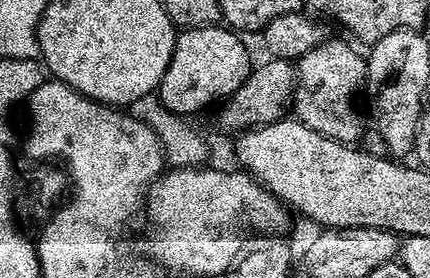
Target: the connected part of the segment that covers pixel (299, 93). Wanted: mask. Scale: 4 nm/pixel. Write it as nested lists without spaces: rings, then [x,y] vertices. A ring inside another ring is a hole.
[[[326,38],[321,45],[296,61],[297,84],[293,87],[292,115],[303,125],[315,130],[320,136],[338,140],[341,144],[356,145],[363,135],[361,112],[357,109],[357,95],[362,95],[366,87],[366,57],[352,48],[348,39]]]

